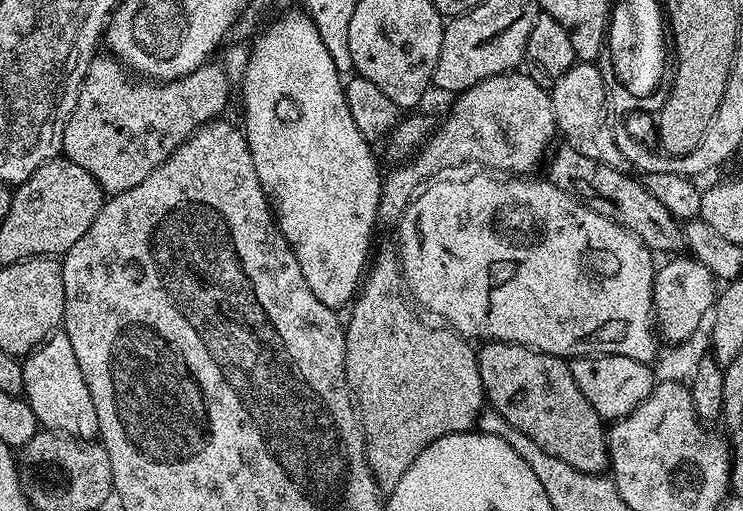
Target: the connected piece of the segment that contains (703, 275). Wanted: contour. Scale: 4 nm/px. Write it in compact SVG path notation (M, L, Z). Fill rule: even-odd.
M676 254L664 265L655 269L652 278L652 310L654 313L654 323L658 329L659 335L668 339L669 345L680 344L684 339L690 338L692 332L698 326L698 320L702 316L704 308L716 302L718 295L718 284L714 279L710 269L702 266L695 258L688 254Z

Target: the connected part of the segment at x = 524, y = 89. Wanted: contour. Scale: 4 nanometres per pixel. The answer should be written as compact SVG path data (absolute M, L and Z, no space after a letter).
M513 70L486 78L453 100L456 101L448 117L435 125L432 135L416 155L397 163L393 167L396 169L383 177L376 211L381 225L399 225L417 192L455 164L481 164L484 167L481 169L496 174L532 174L540 163L540 167L545 163L553 147L552 139L558 136L552 97L549 89L534 82L523 71Z

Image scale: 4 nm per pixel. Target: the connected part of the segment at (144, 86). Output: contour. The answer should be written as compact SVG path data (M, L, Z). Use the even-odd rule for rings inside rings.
M97 54L86 70L78 102L68 119L63 155L93 176L105 194L125 192L162 166L203 124L223 117L228 89L228 76L216 62L177 80L153 82L137 78L115 56Z

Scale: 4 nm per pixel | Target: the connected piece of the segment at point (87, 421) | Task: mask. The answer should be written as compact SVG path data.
M57 330L38 347L23 357L24 394L30 410L34 410L36 423L41 429L49 432L62 432L65 436L74 436L85 442L97 439L98 410L94 410L94 398L90 398L90 386L82 378L82 369L70 346L70 338Z

